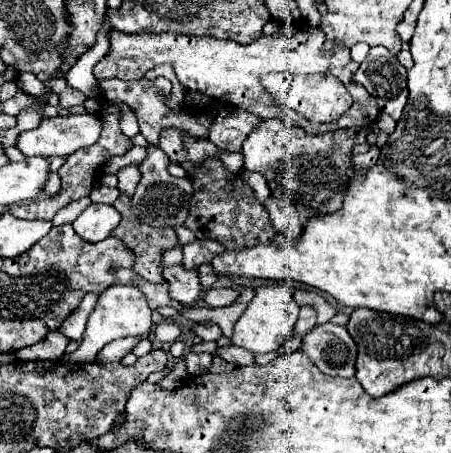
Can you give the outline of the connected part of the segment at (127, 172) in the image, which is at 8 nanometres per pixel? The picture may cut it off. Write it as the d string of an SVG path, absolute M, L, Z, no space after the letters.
M127 166L127 168L123 168L123 170L117 174L117 178L119 178L119 184L117 184L119 192L121 192L123 196L133 196L135 186L137 186L137 182L139 182L139 178L141 178L141 172L139 172L137 166Z

